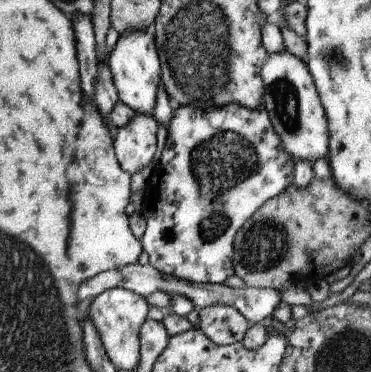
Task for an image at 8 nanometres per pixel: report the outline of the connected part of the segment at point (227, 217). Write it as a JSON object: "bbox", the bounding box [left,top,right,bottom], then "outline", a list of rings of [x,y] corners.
{"bbox":[140,103,296,284],"outline":[[[228,103],[222,108],[206,108],[206,110],[194,108],[194,106],[181,105],[178,108],[174,108],[172,117],[167,124],[167,138],[158,164],[160,164],[161,174],[153,176],[151,181],[149,182],[148,180],[145,188],[143,188],[143,202],[140,209],[142,216],[146,220],[146,230],[140,242],[144,252],[149,256],[149,264],[154,266],[158,272],[170,274],[192,283],[222,284],[227,278],[236,274],[234,272],[234,239],[236,238],[236,233],[264,202],[274,198],[274,196],[278,196],[278,194],[282,194],[290,184],[293,184],[294,164],[296,164],[296,161],[284,150],[282,140],[276,134],[266,108],[260,106],[258,110],[248,110],[248,108],[240,106],[240,104]]]}

